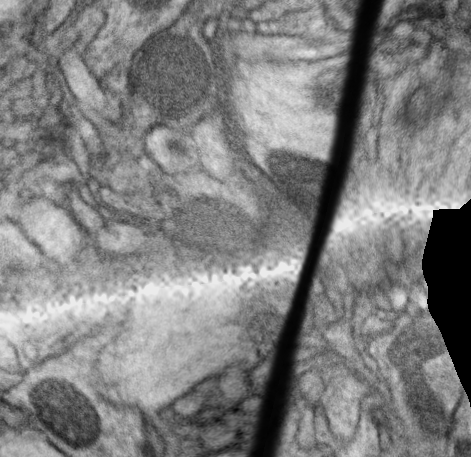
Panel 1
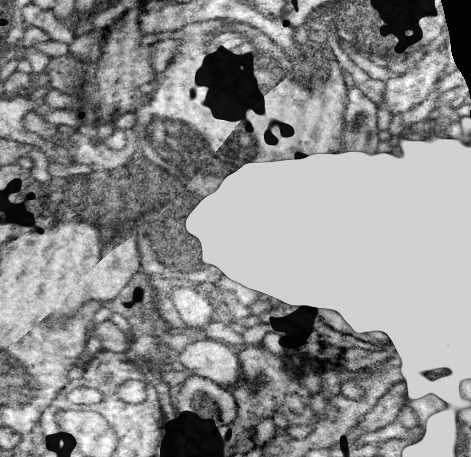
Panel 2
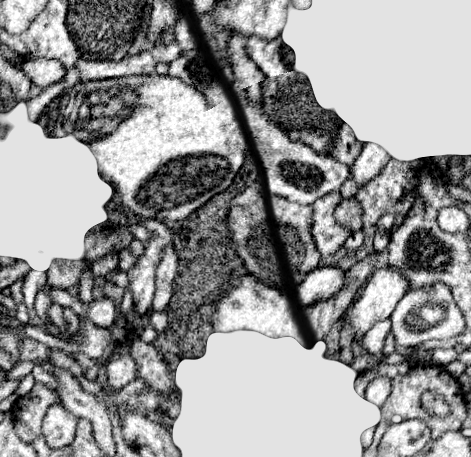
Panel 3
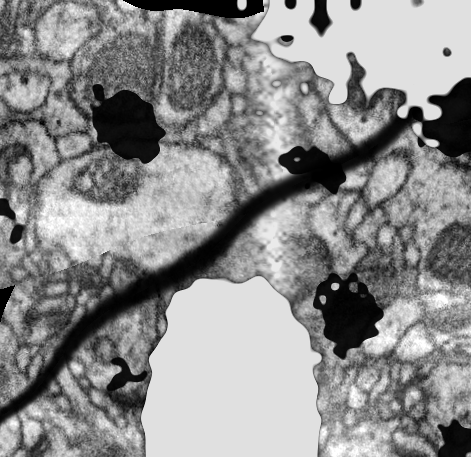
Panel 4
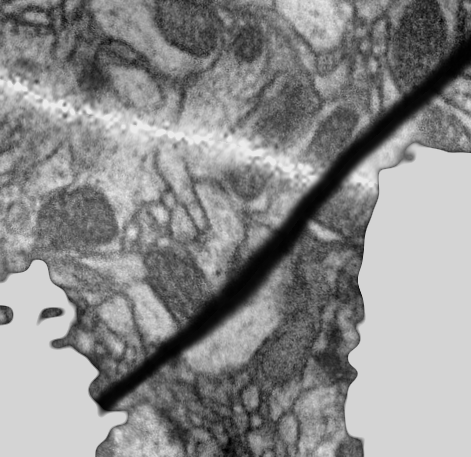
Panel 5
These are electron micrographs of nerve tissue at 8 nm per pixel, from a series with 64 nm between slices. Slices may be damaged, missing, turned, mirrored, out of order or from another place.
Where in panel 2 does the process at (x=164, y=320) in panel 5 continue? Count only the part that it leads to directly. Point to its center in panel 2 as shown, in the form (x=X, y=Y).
(x=205, y=358)

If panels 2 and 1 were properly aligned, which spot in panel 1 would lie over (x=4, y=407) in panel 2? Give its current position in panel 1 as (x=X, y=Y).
(x=38, y=410)

